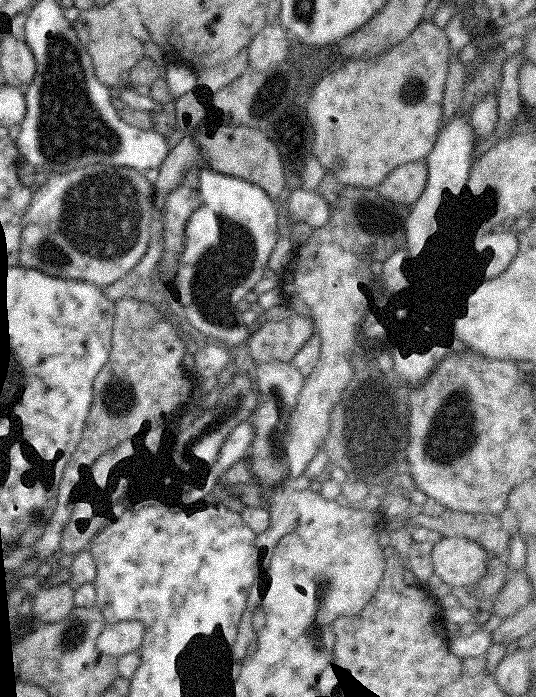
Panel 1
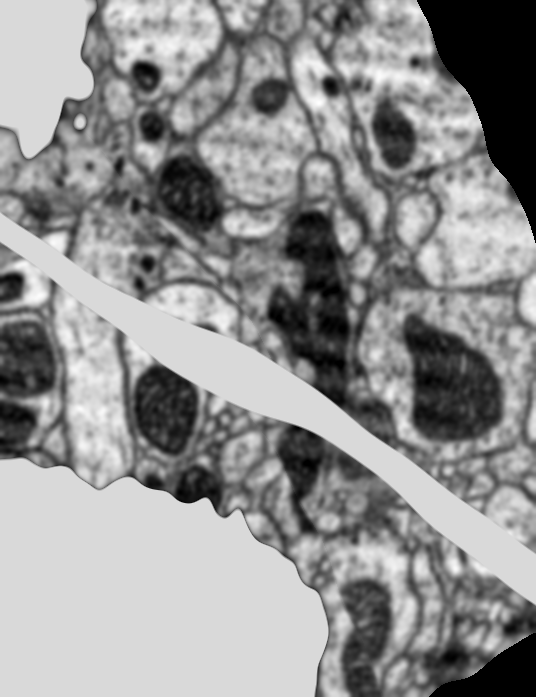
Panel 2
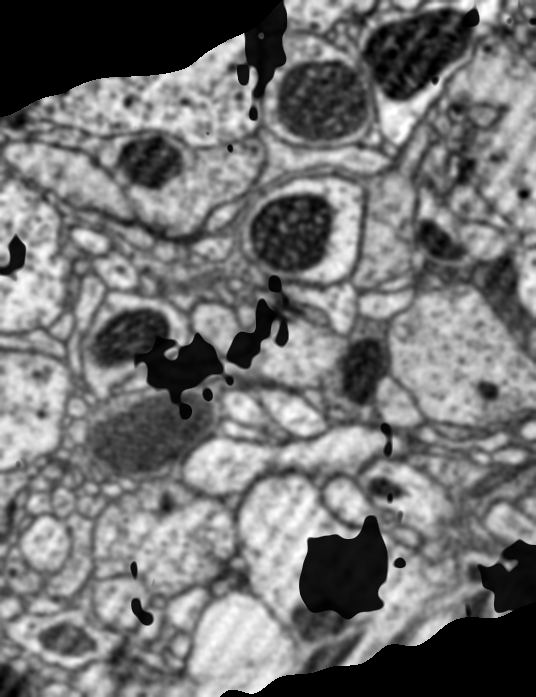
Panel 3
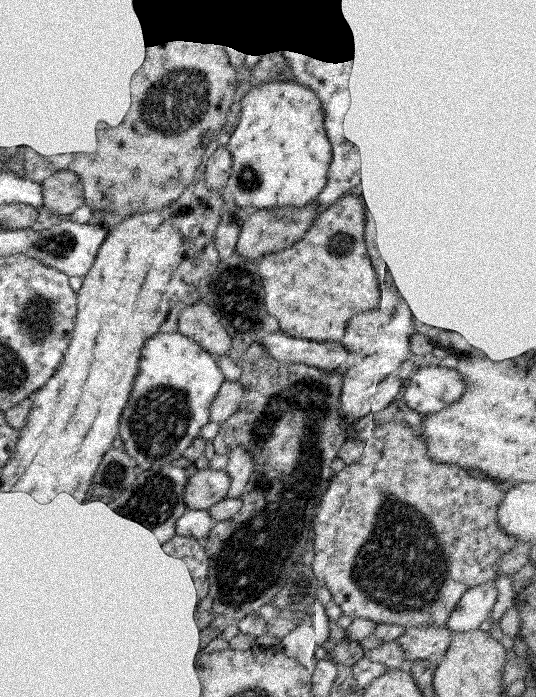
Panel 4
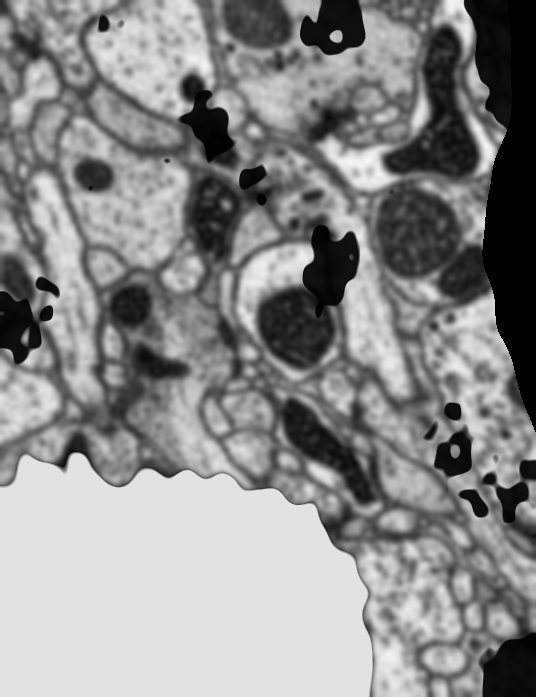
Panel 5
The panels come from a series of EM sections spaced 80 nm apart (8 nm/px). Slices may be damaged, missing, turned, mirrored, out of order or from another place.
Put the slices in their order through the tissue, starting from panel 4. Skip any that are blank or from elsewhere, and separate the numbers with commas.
4, 2, 5, 1, 3

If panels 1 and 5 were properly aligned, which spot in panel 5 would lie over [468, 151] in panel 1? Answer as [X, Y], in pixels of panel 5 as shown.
[42, 238]

